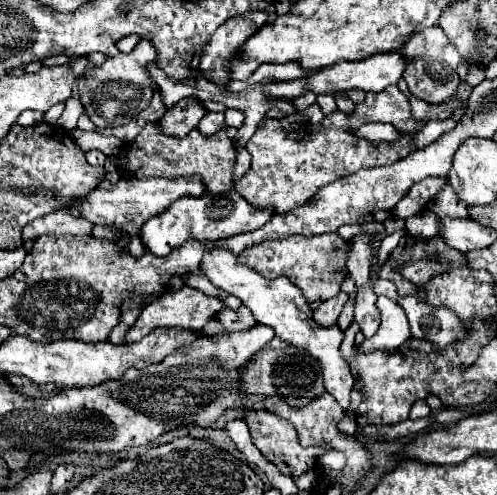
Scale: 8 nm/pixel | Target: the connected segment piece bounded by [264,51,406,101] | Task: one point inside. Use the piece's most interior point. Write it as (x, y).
(375, 74)

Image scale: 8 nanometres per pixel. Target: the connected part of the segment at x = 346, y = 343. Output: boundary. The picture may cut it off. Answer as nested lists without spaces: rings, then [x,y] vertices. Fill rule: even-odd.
[[[353,322],[351,326],[345,331],[345,337],[340,347],[340,351],[343,357],[350,358],[354,355],[354,338],[359,331],[360,327],[356,322]]]

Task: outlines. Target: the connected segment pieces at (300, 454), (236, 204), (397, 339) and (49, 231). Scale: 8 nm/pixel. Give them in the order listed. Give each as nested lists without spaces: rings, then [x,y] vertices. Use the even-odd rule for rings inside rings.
[[[248,409],[248,411],[244,411],[242,419],[248,423],[252,443],[258,447],[258,451],[262,455],[266,455],[266,459],[270,463],[274,463],[282,471],[282,475],[290,475],[292,479],[296,479],[302,473],[306,473],[308,469],[312,469],[316,465],[316,459],[332,449],[332,447],[302,447],[298,441],[298,433],[296,433],[294,425],[290,421],[282,419],[280,415],[272,413],[272,411]]]
[[[234,189],[226,193],[204,193],[202,197],[184,197],[174,201],[162,215],[154,215],[142,225],[142,243],[154,255],[168,255],[174,247],[184,241],[218,241],[240,233],[250,233],[260,229],[274,215],[274,207],[252,207]]]
[[[380,295],[378,297],[378,309],[382,313],[382,325],[380,325],[376,335],[362,341],[360,353],[370,353],[370,351],[386,349],[386,347],[398,349],[404,341],[410,339],[408,319],[406,319],[406,313],[402,311],[402,307],[398,303]]]
[[[58,209],[54,213],[48,213],[44,217],[38,217],[30,221],[22,229],[22,239],[36,239],[40,235],[90,235],[92,233],[92,223],[82,219],[82,217],[72,217],[68,209]]]

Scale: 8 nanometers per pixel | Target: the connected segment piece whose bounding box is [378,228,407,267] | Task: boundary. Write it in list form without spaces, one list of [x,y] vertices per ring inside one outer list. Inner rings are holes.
[[[405,228],[398,230],[389,236],[385,237],[382,240],[382,243],[379,248],[379,262],[380,267],[387,261],[388,256],[390,253],[396,248],[398,245],[401,237],[403,237],[407,233],[407,230]]]

